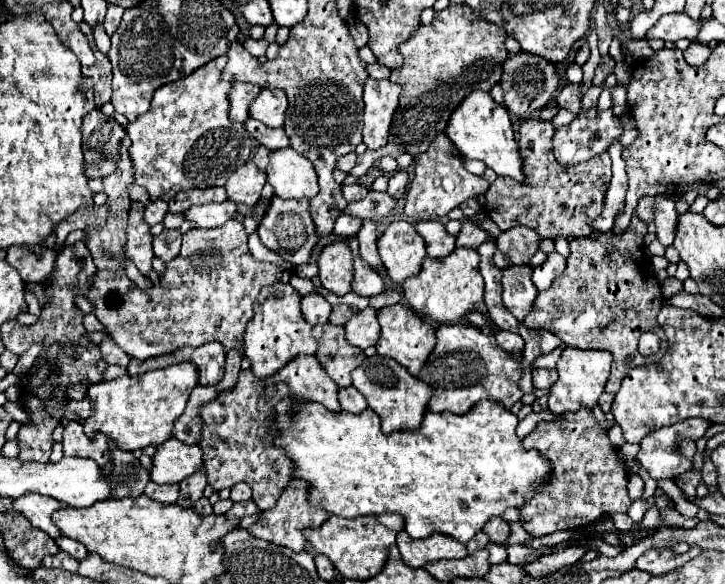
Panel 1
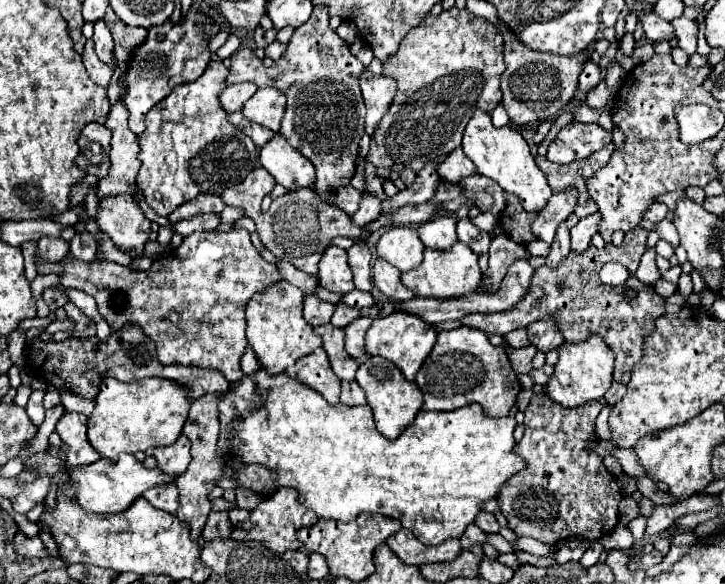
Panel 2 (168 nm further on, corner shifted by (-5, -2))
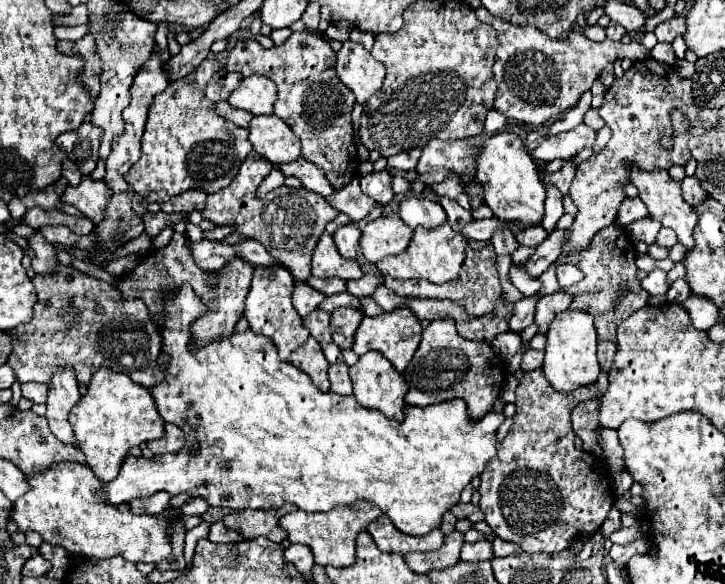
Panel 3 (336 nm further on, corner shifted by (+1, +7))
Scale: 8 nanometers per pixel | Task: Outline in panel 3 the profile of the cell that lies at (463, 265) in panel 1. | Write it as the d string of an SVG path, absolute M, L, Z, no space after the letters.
M444 224L440 228L434 228L434 230L416 228L408 250L404 250L398 256L384 258L376 266L378 266L378 270L382 274L388 274L388 276L398 278L398 280L424 278L424 280L428 280L432 284L444 284L444 282L456 280L456 276L460 274L460 268L462 268L464 256L466 256L466 246L468 246L468 240L462 234L456 234L450 228L450 224Z

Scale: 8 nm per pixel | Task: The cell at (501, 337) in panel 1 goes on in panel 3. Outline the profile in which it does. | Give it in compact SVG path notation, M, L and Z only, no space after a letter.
M522 298L514 304L514 314L510 318L510 330L512 332L522 332L526 326L534 322L534 308L536 308L536 298Z

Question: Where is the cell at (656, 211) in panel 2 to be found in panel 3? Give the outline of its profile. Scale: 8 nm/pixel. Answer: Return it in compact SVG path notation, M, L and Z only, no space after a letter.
M626 198L620 206L620 210L618 210L616 224L618 226L628 226L630 222L646 218L646 216L648 216L648 210L644 208L644 202L640 198Z

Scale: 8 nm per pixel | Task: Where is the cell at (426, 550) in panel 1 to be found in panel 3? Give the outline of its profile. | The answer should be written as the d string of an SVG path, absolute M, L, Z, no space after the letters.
M384 514L368 526L368 532L382 552L400 552L400 554L428 552L428 550L440 548L444 542L444 534L440 528L432 530L426 536L416 538L416 536L408 536L408 534L396 530L392 520L388 520L388 516L384 516Z

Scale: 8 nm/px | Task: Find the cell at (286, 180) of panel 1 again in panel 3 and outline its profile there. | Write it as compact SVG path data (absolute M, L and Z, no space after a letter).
M276 114L254 116L248 130L254 150L274 166L302 158L300 140L280 118L276 118Z

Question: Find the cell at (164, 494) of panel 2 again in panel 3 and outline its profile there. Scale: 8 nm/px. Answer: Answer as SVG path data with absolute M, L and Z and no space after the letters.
M156 492L144 500L132 500L130 510L134 514L162 514L170 508L170 496L166 492Z

